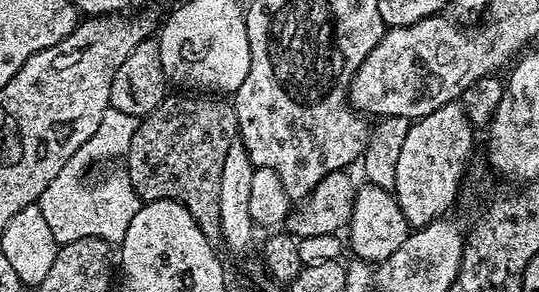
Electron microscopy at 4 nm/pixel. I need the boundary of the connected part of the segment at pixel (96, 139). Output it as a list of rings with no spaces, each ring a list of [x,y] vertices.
[[[108,107],[94,134],[66,161],[66,166],[58,171],[50,186],[37,201],[50,231],[58,245],[78,242],[84,238],[101,238],[111,245],[118,245],[125,239],[130,222],[144,204],[126,179],[120,181],[100,181],[96,185],[88,179],[88,171],[94,165],[127,156],[130,139],[139,125],[139,118]]]

